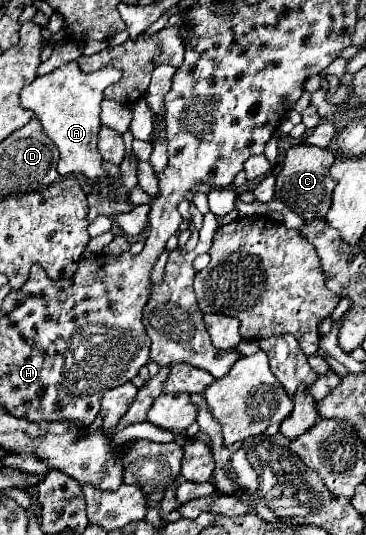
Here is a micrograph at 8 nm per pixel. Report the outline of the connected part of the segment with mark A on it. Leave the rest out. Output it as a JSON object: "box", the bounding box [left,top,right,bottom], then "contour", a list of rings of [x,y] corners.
{"box":[21,61,123,179],"contour":[[[71,61],[53,69],[43,77],[37,77],[31,85],[27,85],[21,91],[21,105],[35,113],[35,117],[43,123],[43,131],[53,139],[53,143],[61,153],[57,171],[63,177],[73,173],[81,173],[89,179],[107,175],[103,169],[103,157],[99,157],[97,151],[97,139],[101,131],[99,113],[101,113],[103,91],[109,85],[117,83],[121,75],[123,71],[115,67],[99,69],[95,73],[83,73],[77,61]]]}

